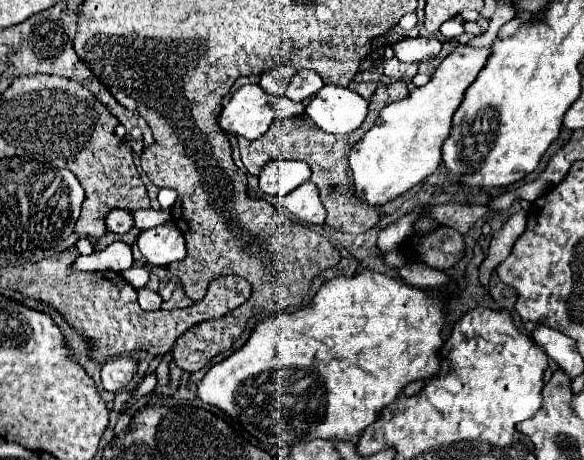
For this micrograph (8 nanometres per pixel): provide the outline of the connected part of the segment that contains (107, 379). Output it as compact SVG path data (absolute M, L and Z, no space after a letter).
M118 358L106 362L102 366L102 386L113 393L124 390L132 382L134 374L138 372L138 364L140 362L134 358Z

